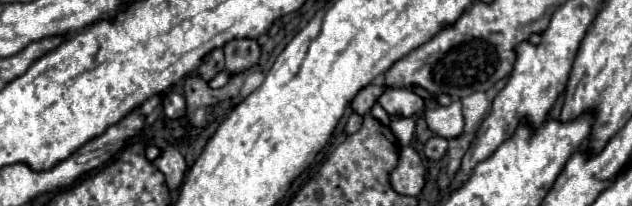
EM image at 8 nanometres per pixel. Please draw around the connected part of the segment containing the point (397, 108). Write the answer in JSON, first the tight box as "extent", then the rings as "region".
{"extent":[378,88,424,118],"region":[[[390,88],[380,98],[378,104],[394,118],[408,118],[424,110],[424,100],[406,88]]]}

